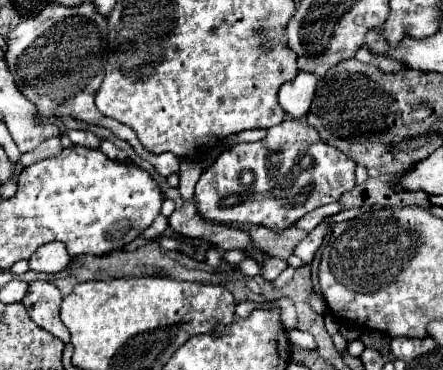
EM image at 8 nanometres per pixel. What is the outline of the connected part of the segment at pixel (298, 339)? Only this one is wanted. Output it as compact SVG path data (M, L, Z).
M292 329L288 331L288 339L292 345L296 347L302 347L302 349L316 349L316 343L314 343L314 337L310 333L304 333L300 329Z

